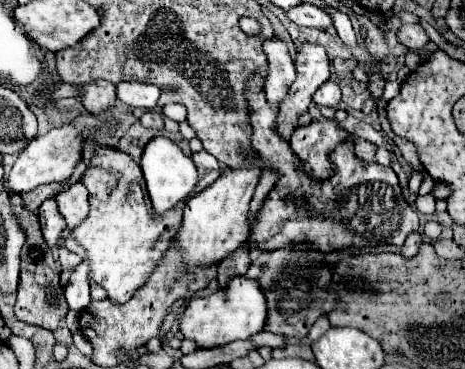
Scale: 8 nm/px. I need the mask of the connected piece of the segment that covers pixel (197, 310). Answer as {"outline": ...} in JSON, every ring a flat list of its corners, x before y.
{"outline":[[235,277,229,281,227,289,219,289,217,293,203,299,191,299,181,315,179,331,185,339,191,339,197,349,221,347,237,339,251,339,255,333,263,331,265,311,267,301,257,281,251,281,247,277]]}

